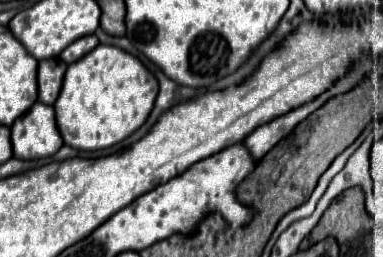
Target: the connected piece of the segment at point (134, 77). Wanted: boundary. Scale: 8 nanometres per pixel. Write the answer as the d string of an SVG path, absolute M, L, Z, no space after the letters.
M98 44L94 52L88 52L82 60L76 60L74 64L68 66L62 92L54 104L56 122L64 138L64 144L78 150L102 150L122 142L146 122L148 114L152 112L156 96L158 96L158 80L136 56L124 52L118 46Z

